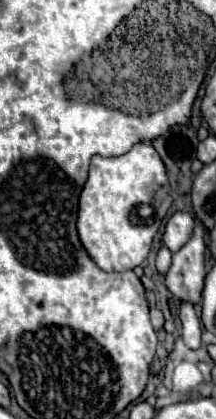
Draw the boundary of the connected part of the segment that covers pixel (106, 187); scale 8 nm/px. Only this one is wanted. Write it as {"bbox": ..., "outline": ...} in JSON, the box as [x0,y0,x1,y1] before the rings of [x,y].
{"bbox":[77,141,171,271],"outline":[[[149,141],[133,145],[133,149],[121,157],[105,159],[105,157],[95,155],[91,159],[89,177],[79,195],[79,211],[77,211],[79,241],[99,269],[103,271],[133,269],[147,259],[153,237],[159,231],[169,207],[171,207],[171,189],[169,189],[165,165]]]}

